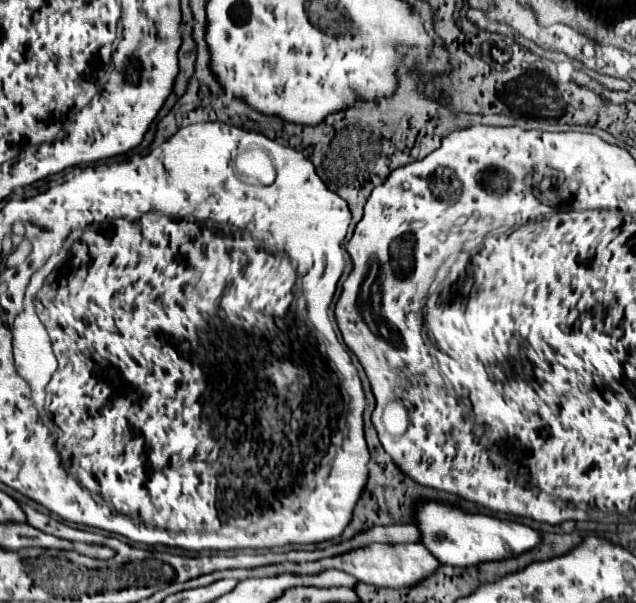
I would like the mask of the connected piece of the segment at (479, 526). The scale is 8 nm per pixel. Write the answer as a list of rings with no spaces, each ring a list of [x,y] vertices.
[[[419,504],[417,526],[423,530],[423,544],[449,566],[477,566],[483,562],[495,562],[515,558],[541,542],[541,532],[509,520],[491,518],[485,514],[467,514],[459,506],[449,504]]]

